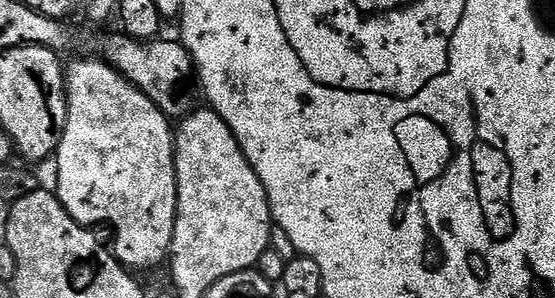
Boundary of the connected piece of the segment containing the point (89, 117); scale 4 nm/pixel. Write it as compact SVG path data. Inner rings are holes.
M102 58L75 60L65 72L67 125L59 143L59 188L57 195L78 224L96 226L108 220L115 227L113 251L128 270L155 268L168 259L175 237L179 186L175 169L175 132L162 110Z

